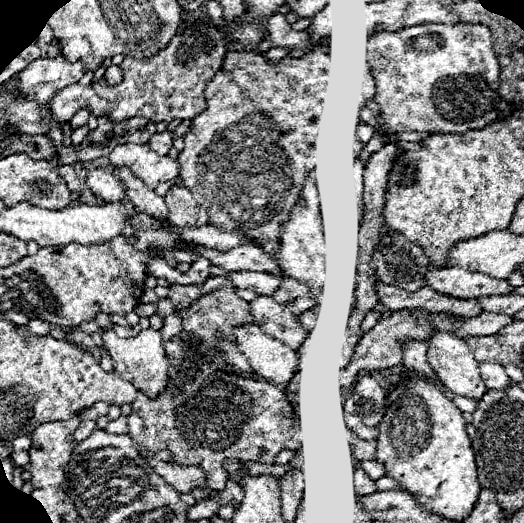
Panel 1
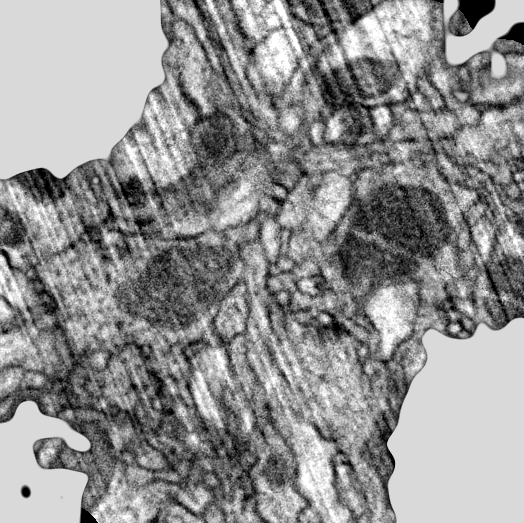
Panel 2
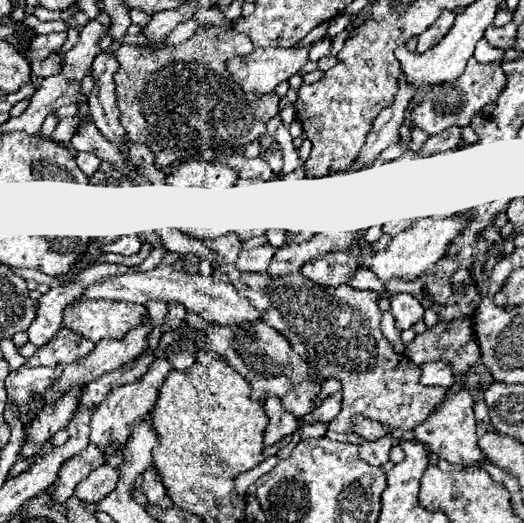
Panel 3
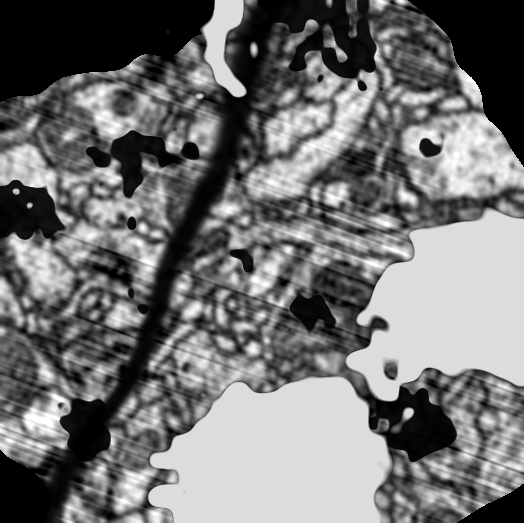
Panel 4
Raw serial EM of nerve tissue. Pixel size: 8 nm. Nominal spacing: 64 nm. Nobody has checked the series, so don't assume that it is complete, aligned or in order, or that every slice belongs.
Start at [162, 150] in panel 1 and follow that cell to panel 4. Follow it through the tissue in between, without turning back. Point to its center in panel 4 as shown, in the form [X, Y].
[126, 315]

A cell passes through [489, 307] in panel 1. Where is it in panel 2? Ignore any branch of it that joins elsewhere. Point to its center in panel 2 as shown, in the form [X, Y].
[189, 13]

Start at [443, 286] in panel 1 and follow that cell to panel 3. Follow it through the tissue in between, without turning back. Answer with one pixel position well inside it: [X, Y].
[112, 422]

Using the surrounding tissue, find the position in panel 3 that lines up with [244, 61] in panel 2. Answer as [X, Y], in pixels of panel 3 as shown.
[101, 345]

